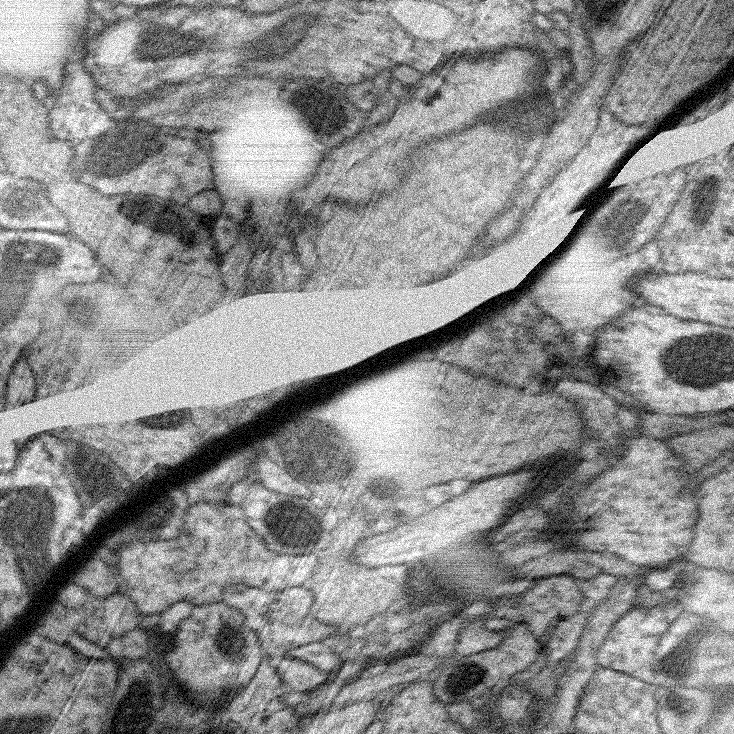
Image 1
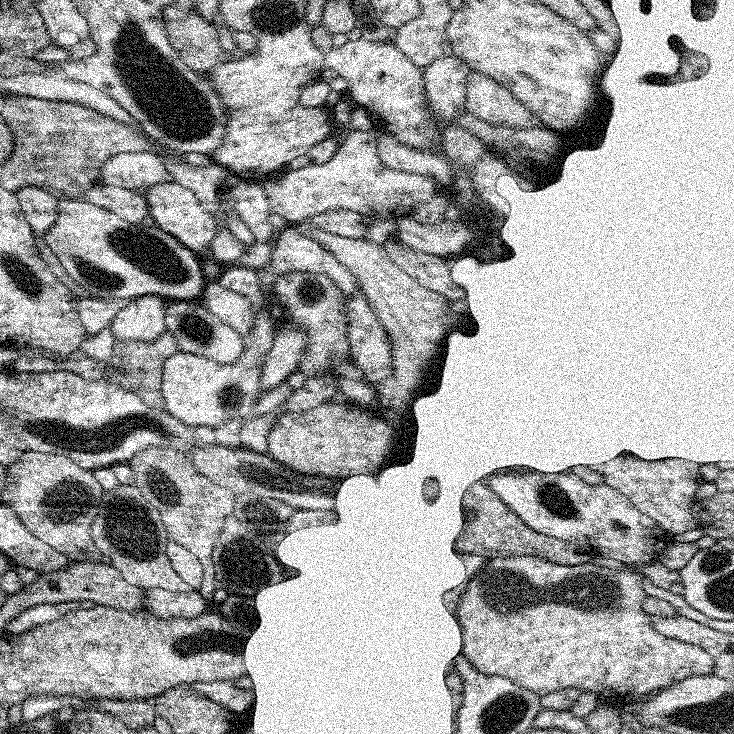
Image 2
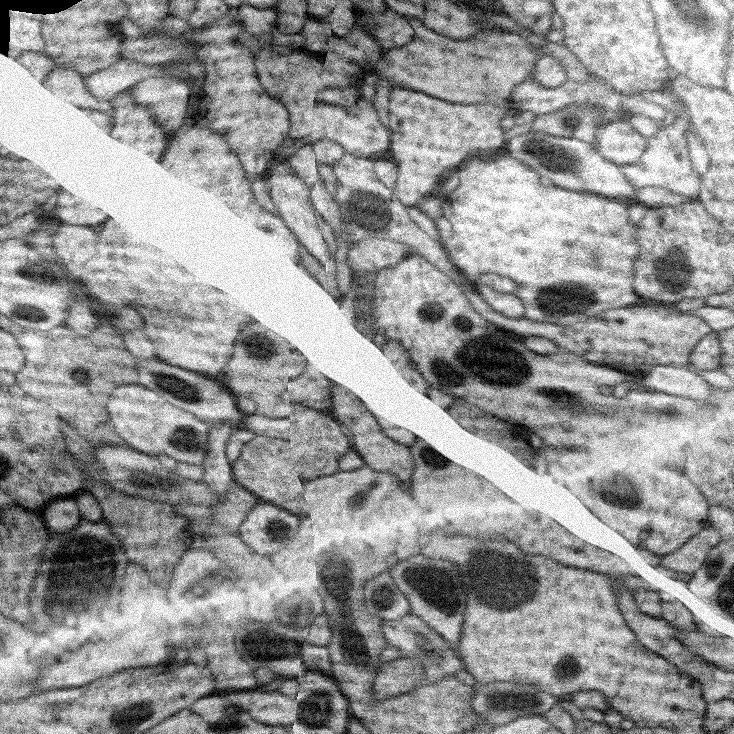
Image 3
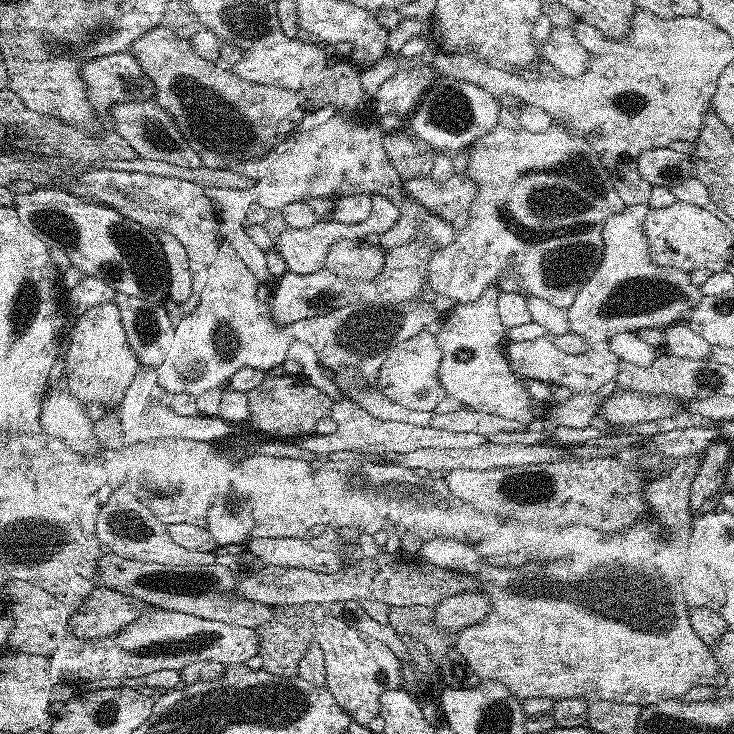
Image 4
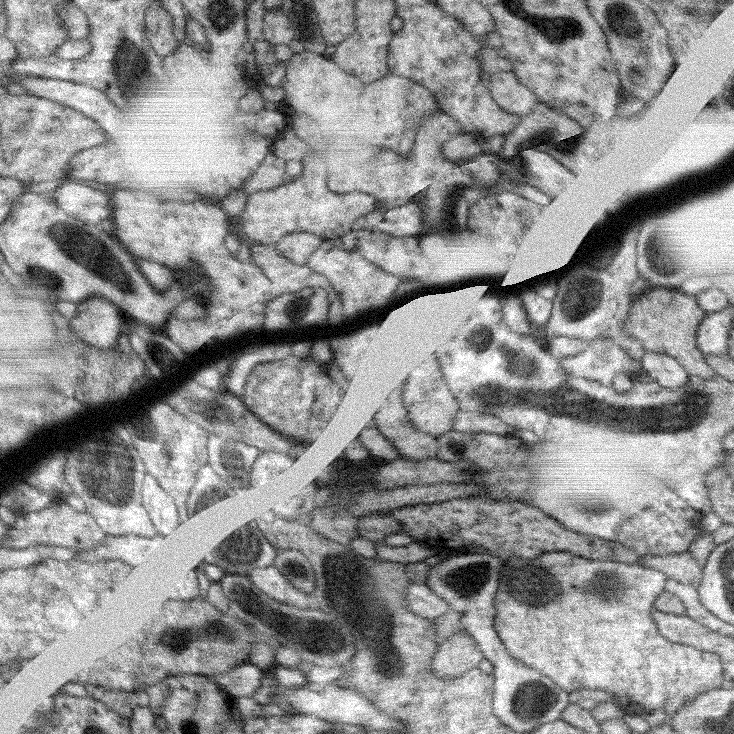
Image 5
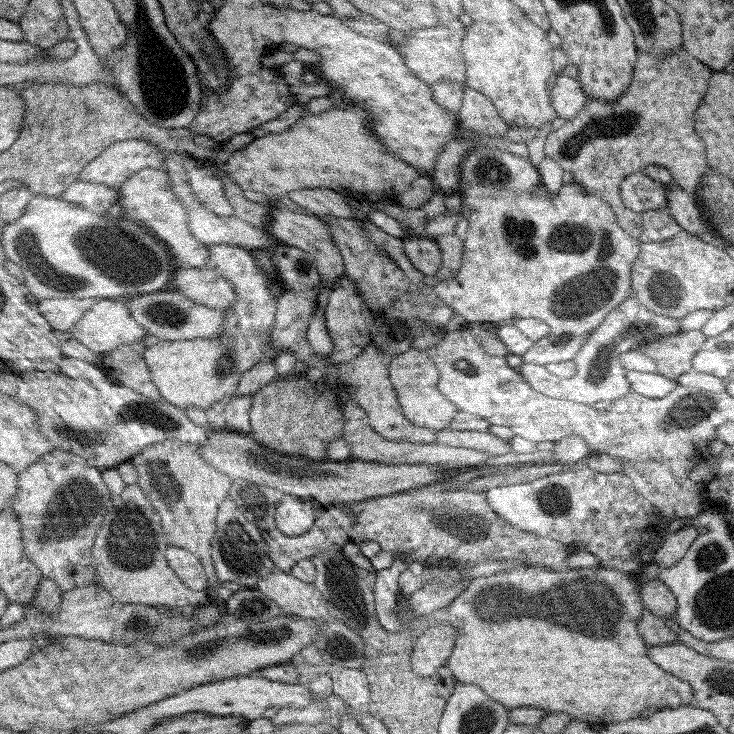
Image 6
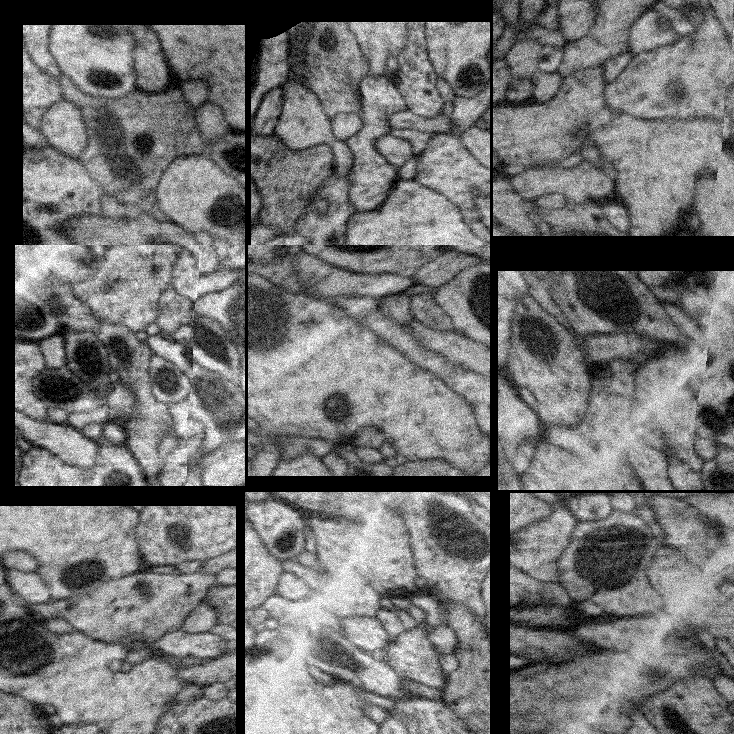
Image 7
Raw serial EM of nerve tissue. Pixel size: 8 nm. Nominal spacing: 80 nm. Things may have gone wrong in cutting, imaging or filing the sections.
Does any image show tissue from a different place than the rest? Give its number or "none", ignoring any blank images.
1

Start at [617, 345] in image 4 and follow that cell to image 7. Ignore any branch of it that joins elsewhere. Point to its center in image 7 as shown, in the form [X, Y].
[206, 645]

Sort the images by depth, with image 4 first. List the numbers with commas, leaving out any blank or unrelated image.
4, 6, 2, 5, 3, 7

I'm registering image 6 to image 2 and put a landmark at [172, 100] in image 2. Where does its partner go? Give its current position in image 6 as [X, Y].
[161, 73]

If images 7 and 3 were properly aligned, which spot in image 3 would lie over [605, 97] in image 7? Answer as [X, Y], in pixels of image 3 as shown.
[392, 56]

